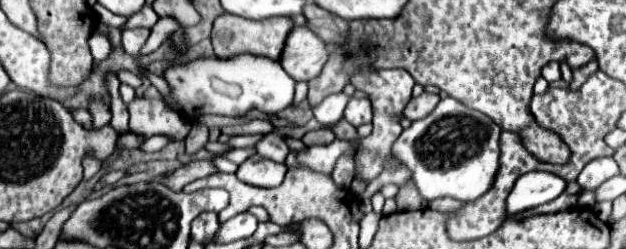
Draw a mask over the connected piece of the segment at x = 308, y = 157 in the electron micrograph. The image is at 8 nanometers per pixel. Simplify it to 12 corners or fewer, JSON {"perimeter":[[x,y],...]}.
{"perimeter":[[335,140],[307,150],[289,150],[287,168],[331,174],[339,156],[355,144]]}

